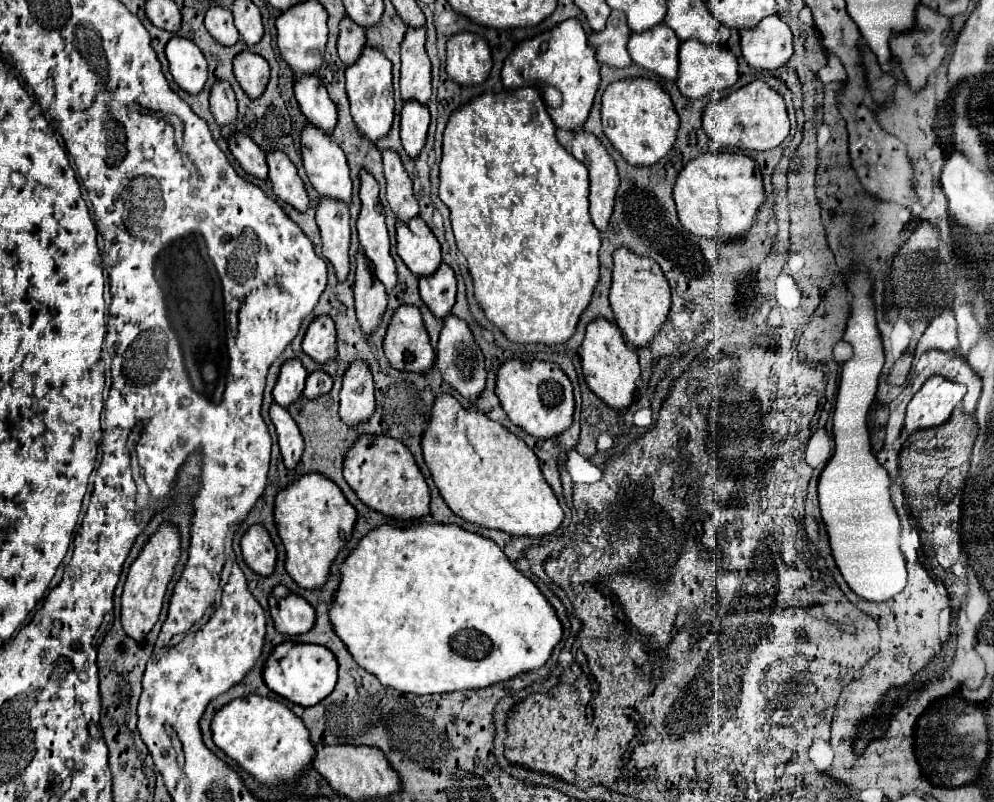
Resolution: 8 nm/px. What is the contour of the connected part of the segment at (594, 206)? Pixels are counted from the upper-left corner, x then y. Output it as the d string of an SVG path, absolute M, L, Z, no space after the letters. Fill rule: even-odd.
M582 130L574 132L572 156L590 172L590 216L594 226L604 232L612 218L616 188L620 186L616 164L600 140Z

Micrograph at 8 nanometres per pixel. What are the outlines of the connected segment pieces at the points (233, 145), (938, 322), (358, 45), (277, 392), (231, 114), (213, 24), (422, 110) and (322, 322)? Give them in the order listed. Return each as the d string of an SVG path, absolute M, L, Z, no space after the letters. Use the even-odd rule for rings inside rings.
M236 134L228 140L232 156L238 160L242 170L254 178L268 180L268 166L266 166L266 154L252 142L250 136Z
M944 310L938 318L930 322L926 332L922 334L916 346L916 358L922 356L926 350L958 350L958 334L956 334L956 318L950 310Z
M344 18L340 22L340 36L338 36L338 56L344 62L344 66L352 66L364 46L366 46L366 30L362 26L358 26L356 22L352 22L350 18Z
M288 360L282 366L278 382L276 382L274 390L272 390L274 402L280 404L282 408L288 408L290 404L294 404L304 392L306 378L308 378L308 372L300 364L300 360Z
M222 80L222 82L216 82L212 86L210 110L212 110L218 126L226 126L226 124L234 124L236 122L238 106L236 106L236 98L234 98L234 92L232 92L228 82Z
M212 6L206 12L206 30L224 46L234 46L240 38L240 34L236 32L236 26L232 22L232 12L228 8L222 6Z
M408 100L404 102L404 108L400 112L402 116L402 146L406 150L406 154L416 160L426 144L426 134L428 134L428 122L430 122L430 114L428 114L428 108L414 102L414 100Z
M318 316L308 326L302 350L318 364L326 364L336 358L336 328L330 316Z

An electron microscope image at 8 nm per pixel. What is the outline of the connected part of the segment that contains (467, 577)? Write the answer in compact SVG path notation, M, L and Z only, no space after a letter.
M422 524L406 530L398 530L392 526L380 526L372 530L368 536L360 540L356 550L348 556L348 560L342 564L342 584L334 596L332 608L330 608L330 620L340 636L340 640L346 644L354 660L374 674L384 686L390 686L398 692L410 692L416 696L426 694L444 694L444 692L464 692L464 690L476 690L476 688L488 688L492 684L500 684L504 680L512 680L518 674L540 670L552 656L552 650L562 640L562 624L556 616L556 610L550 606L550 602L544 598L544 594L536 588L536 584L526 578L522 572L518 572L508 556L498 548L496 542L468 532L460 526L450 524Z

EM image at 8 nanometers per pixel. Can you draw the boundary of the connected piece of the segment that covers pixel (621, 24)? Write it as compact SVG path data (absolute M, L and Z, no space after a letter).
M612 10L606 28L600 34L592 34L590 46L596 50L596 60L600 64L608 64L610 68L626 68L632 64L632 58L626 50L626 42L630 38L630 28L624 20L624 14Z

